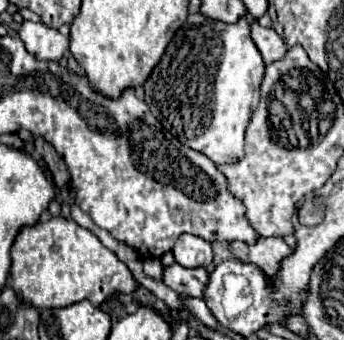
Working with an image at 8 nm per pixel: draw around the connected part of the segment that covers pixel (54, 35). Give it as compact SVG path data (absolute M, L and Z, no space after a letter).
M23 22L19 30L19 38L25 42L29 54L35 54L39 60L55 60L59 62L69 48L69 38L59 30L49 28L45 24Z

